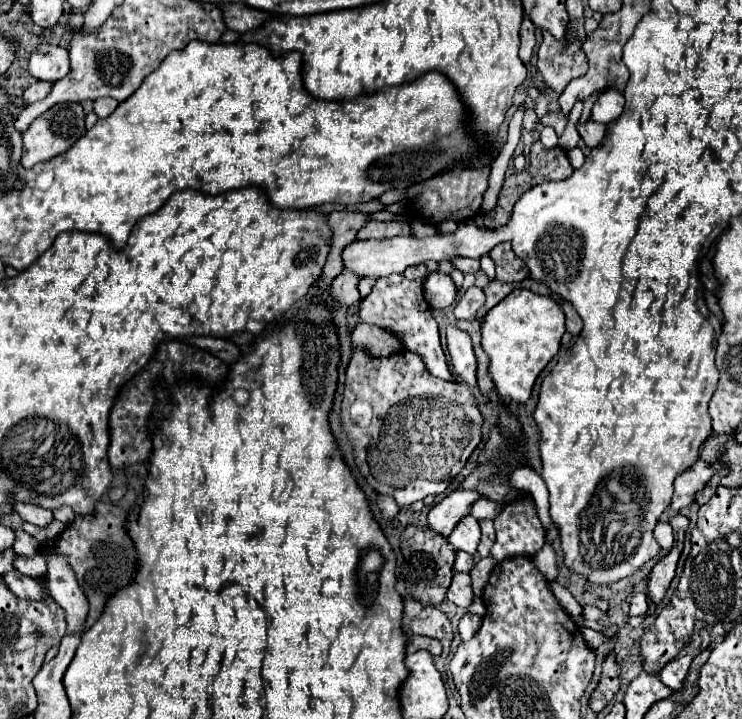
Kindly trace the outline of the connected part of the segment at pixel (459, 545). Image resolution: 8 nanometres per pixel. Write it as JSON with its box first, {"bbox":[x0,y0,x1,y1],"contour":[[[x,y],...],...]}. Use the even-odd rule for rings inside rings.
{"bbox":[449,515,481,555],"contour":[[[467,515],[465,519],[461,519],[461,523],[457,523],[457,527],[453,529],[453,533],[449,535],[449,543],[457,549],[457,551],[465,551],[475,555],[477,553],[477,543],[479,543],[481,531],[479,531],[479,523],[475,517]]]}

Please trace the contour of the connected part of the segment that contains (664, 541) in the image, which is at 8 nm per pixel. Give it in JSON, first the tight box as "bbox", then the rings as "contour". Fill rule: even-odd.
{"bbox":[655,521,675,551],"contour":[[[659,521],[657,523],[657,527],[655,527],[655,539],[661,545],[661,549],[665,549],[665,551],[669,551],[673,547],[675,533],[673,533],[673,527],[671,527],[669,521]]]}

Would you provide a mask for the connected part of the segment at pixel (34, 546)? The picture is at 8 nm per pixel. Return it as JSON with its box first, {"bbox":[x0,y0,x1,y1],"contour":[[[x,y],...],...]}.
{"bbox":[13,529,39,557],"contour":[[[15,529],[15,545],[13,545],[13,551],[21,557],[33,557],[39,553],[39,543],[33,535],[29,535],[27,531],[23,529]]]}

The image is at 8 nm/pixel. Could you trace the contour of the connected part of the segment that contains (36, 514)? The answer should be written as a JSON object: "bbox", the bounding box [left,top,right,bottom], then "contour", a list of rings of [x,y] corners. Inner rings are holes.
{"bbox":[13,503,53,527],"contour":[[[15,503],[13,509],[21,515],[23,521],[35,523],[39,527],[45,527],[45,525],[49,525],[53,521],[53,511],[51,509],[43,509],[43,507],[29,505],[29,503]]]}

